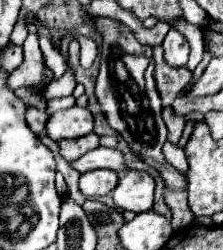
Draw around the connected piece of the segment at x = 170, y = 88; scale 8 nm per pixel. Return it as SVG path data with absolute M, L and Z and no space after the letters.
M153 47L153 61L155 61L155 83L157 83L157 91L161 95L163 107L169 107L173 103L173 99L187 87L187 83L191 81L191 71L185 67L169 67L163 59L163 49L161 47Z

